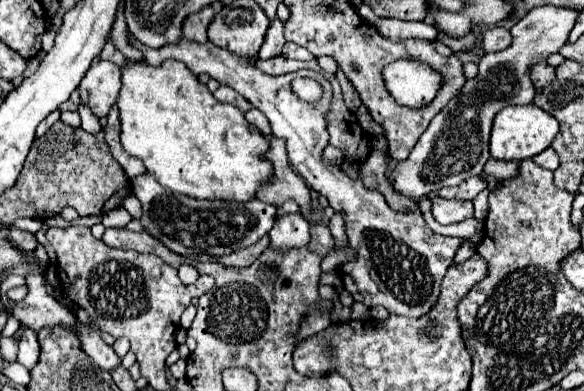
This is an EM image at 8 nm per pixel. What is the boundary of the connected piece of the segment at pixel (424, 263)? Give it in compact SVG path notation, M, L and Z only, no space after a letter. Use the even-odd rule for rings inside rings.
M127 32L127 42L143 52L145 62L151 66L161 66L165 60L181 60L193 74L207 72L219 84L227 84L237 90L243 98L247 98L255 108L259 108L271 122L273 138L283 138L289 160L293 168L305 178L305 182L327 196L329 204L343 212L347 224L349 244L355 250L355 260L347 262L341 268L343 288L365 306L385 306L393 314L401 316L421 316L429 312L439 296L441 278L445 276L449 264L453 264L453 256L461 244L461 238L441 236L429 230L427 222L419 208L409 212L395 212L385 202L383 194L377 190L367 190L361 180L351 180L337 166L329 166L323 162L321 152L329 144L327 120L325 114L331 108L333 89L321 72L301 69L296 73L283 76L267 76L257 72L255 66L247 66L249 62L241 56L231 54L225 48L219 48L211 42L193 42L181 36L175 44L167 44L165 48L149 48L141 44L131 32ZM296 77L308 77L322 84L323 98L321 104L305 104L297 100L289 92L289 82Z

